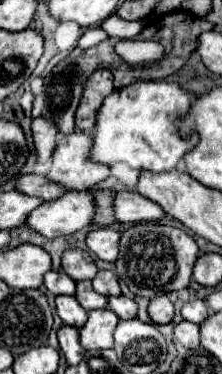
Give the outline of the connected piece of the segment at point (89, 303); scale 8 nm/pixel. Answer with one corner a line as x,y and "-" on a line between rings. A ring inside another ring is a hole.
89,280
77,282
77,294
75,298
79,300
79,304
89,312
89,310
97,310
97,308
107,308
107,298
97,294
93,290
93,284

